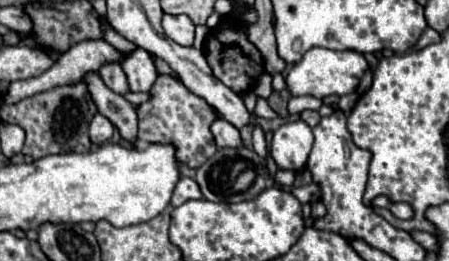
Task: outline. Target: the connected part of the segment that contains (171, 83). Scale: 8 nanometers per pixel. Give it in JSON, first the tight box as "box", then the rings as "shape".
{"box":[138,75,218,169],"shape":[[[158,75],[156,83],[150,89],[150,99],[138,105],[138,139],[144,143],[172,145],[176,151],[176,161],[180,165],[198,169],[218,151],[210,131],[214,119],[218,119],[214,107],[210,107],[202,97],[194,95],[180,79]]]}

